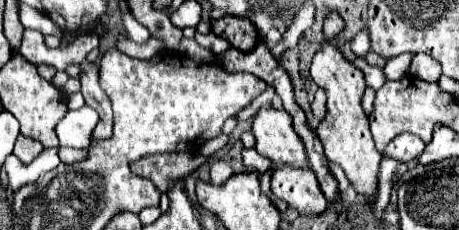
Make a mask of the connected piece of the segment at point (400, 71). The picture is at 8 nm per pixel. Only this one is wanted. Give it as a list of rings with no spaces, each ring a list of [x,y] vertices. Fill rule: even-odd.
[[[406,52],[406,54],[400,54],[400,56],[392,58],[392,60],[388,60],[386,66],[384,66],[386,76],[388,76],[390,80],[398,80],[398,78],[406,76],[408,70],[410,70],[412,58],[414,58],[414,54],[412,54],[412,52]]]

